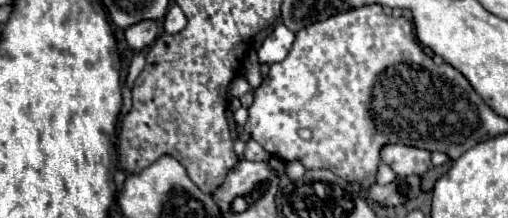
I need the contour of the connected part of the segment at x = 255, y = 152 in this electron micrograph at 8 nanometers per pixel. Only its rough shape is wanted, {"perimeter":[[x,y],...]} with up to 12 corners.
{"perimeter":[[256,140],[246,142],[244,158],[262,162],[270,160]]}

